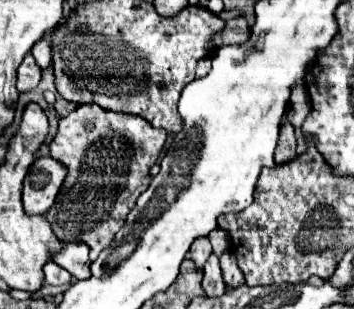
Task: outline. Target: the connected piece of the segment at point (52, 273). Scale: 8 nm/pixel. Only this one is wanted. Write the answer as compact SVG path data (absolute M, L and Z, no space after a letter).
M48 262L44 274L46 274L46 282L52 286L62 286L62 284L68 284L72 280L72 274L62 270L56 262Z

